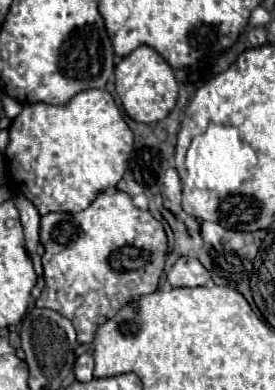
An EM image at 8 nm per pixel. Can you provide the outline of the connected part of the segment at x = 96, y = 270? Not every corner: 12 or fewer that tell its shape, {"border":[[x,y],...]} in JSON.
{"border":[[120,190],[42,216],[36,306],[80,344],[158,288],[166,232]]}

